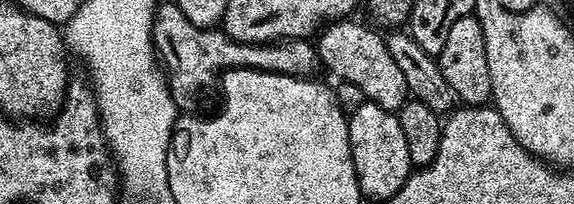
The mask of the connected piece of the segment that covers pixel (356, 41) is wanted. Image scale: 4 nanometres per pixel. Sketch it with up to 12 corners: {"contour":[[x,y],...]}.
{"contour":[[355,19],[319,33],[323,67],[399,113],[410,96],[385,37]]}

